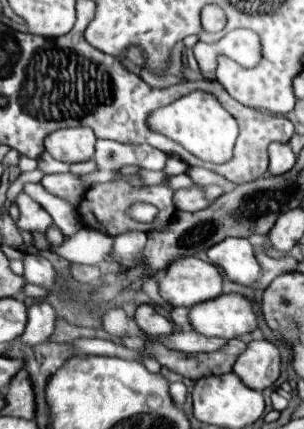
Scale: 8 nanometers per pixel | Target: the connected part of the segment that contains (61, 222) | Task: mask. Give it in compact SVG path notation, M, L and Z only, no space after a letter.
M25 184L23 186L23 192L29 194L35 202L39 202L47 212L49 216L53 218L53 224L59 226L59 230L69 238L73 236L81 224L79 224L79 218L75 214L75 208L69 206L67 202L59 200L57 196L51 196L41 184Z

